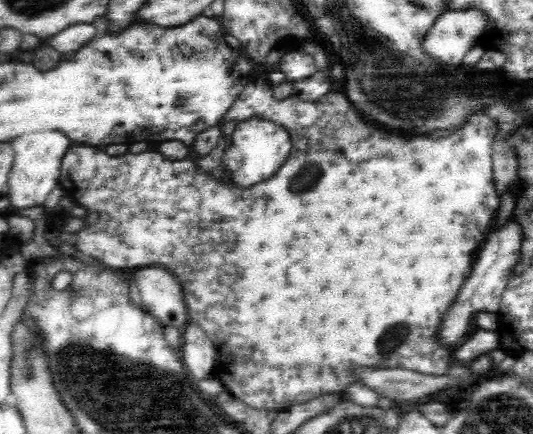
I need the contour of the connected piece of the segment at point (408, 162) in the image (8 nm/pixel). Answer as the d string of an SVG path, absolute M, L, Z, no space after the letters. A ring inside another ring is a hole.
M335 64L329 68L331 84L329 84L329 90L321 95L321 98L315 101L303 101L293 100L291 97L273 100L272 87L265 82L263 76L261 80L249 82L235 100L235 104L224 112L225 118L219 122L221 126L231 121L240 123L244 121L241 118L258 118L274 123L279 122L279 125L284 126L289 133L291 150L287 160L277 168L273 177L249 189L235 185L226 170L222 170L225 173L223 179L218 179L212 174L203 172L192 160L174 161L157 151L145 151L142 146L125 154L113 156L94 146L72 144L61 158L59 184L63 187L65 195L70 197L75 205L83 208L84 212L99 213L95 224L87 225L77 232L78 240L75 245L77 250L87 256L93 256L108 268L129 270L129 268L156 266L163 267L175 275L183 289L183 298L188 308L188 320L198 324L209 340L215 344L217 375L213 375L212 378L219 379L225 390L237 400L257 410L287 411L291 406L309 402L319 396L339 395L346 391L347 386L360 382L355 378L355 374L351 374L357 368L375 370L400 368L424 375L446 374L453 366L453 353L437 343L437 326L450 306L453 306L457 292L471 272L473 258L477 250L483 246L485 234L489 234L489 230L493 230L493 222L497 222L499 198L493 186L491 152L489 152L489 144L495 138L497 126L491 118L483 116L483 113L477 113L477 116L471 114L465 126L451 136L437 138L437 140L431 140L427 136L415 136L405 140L403 134L387 132L383 128L377 128L375 124L369 124L365 118L361 118L361 114L351 106L351 102L339 90L335 90L337 88L335 78L343 78L341 64ZM325 134L337 136L339 148L335 152L323 150L317 144L319 138Z

